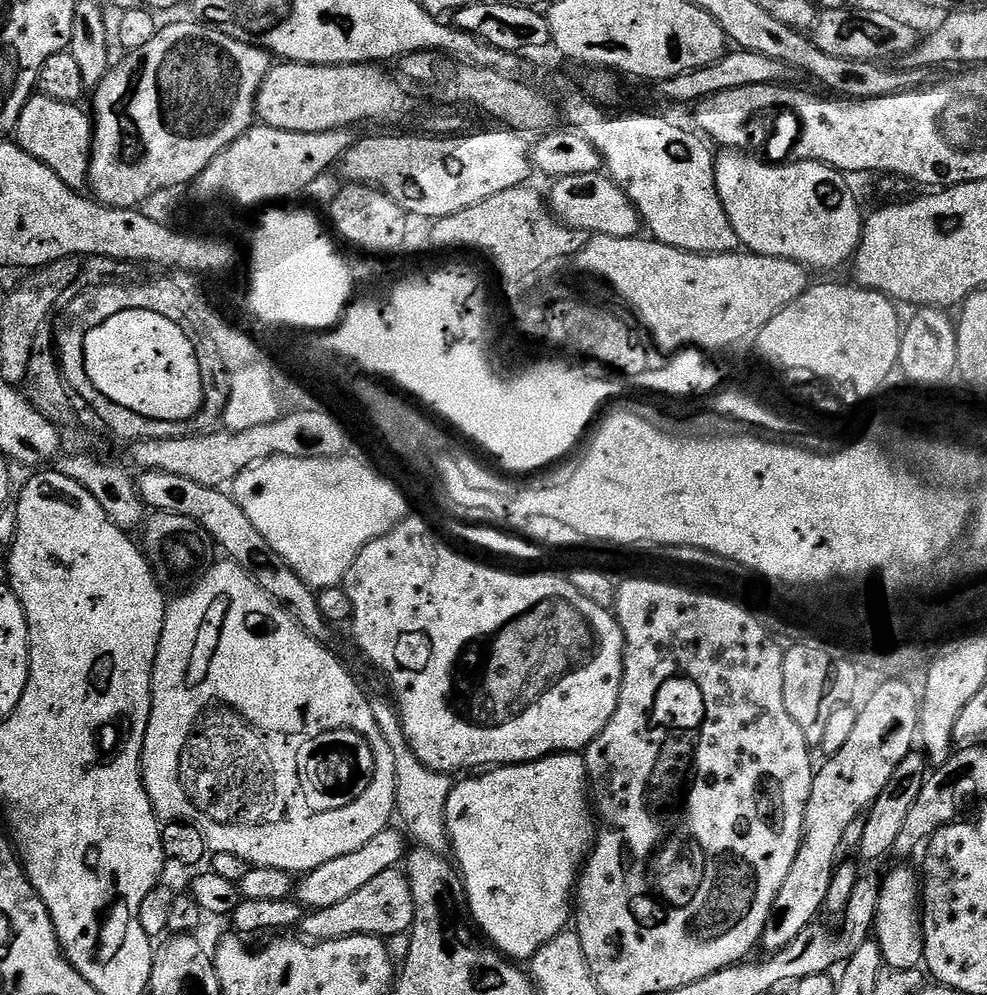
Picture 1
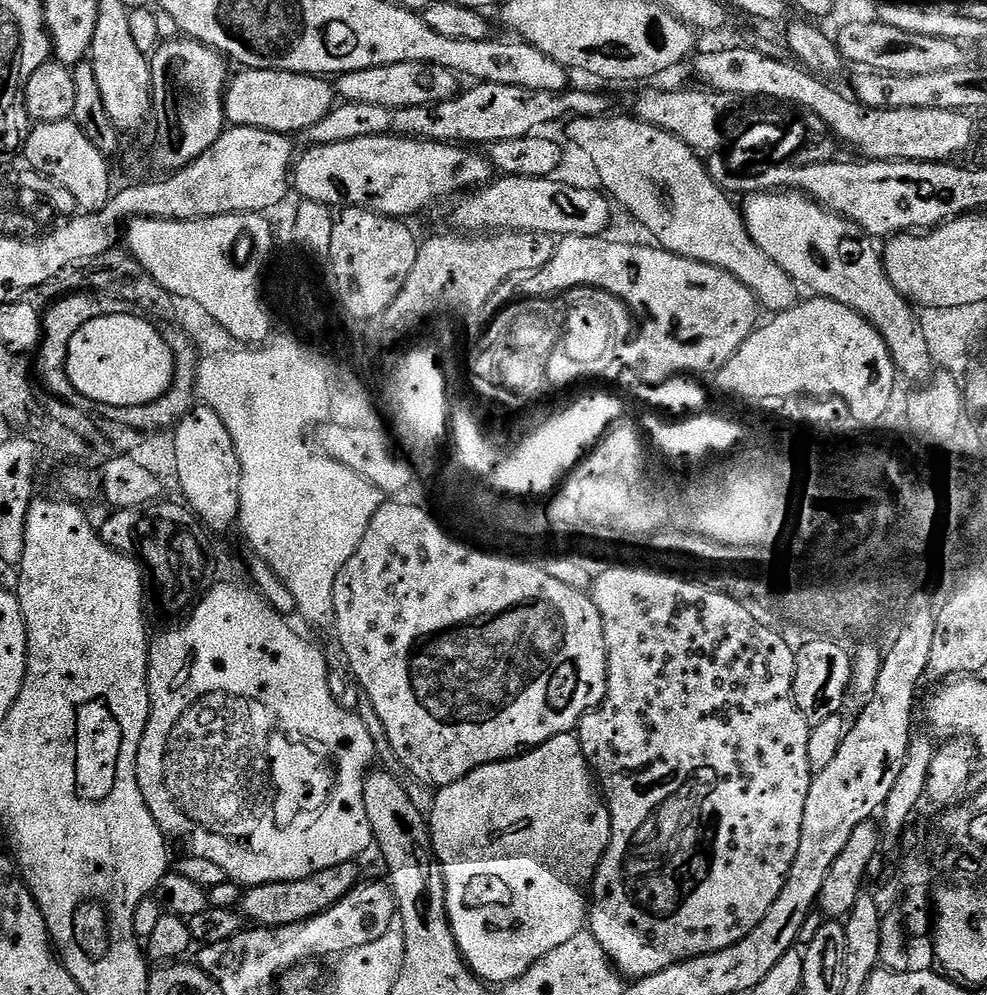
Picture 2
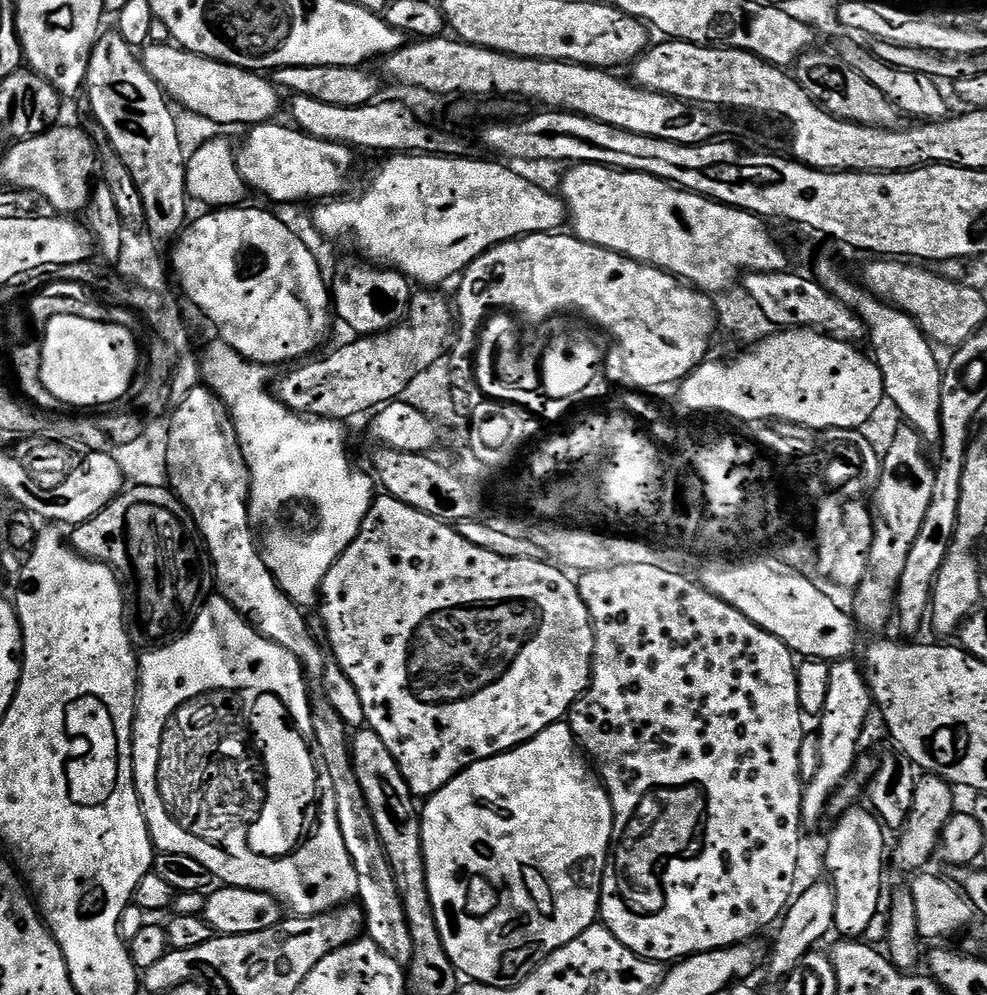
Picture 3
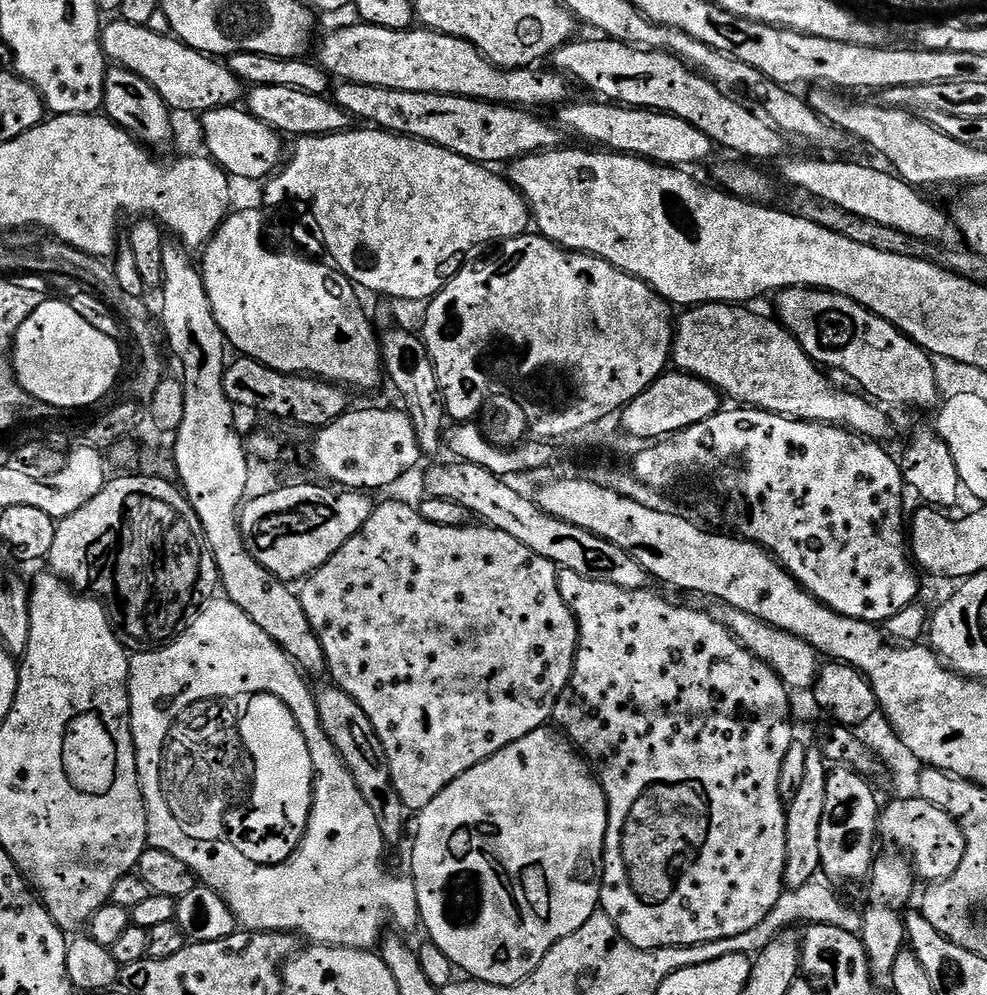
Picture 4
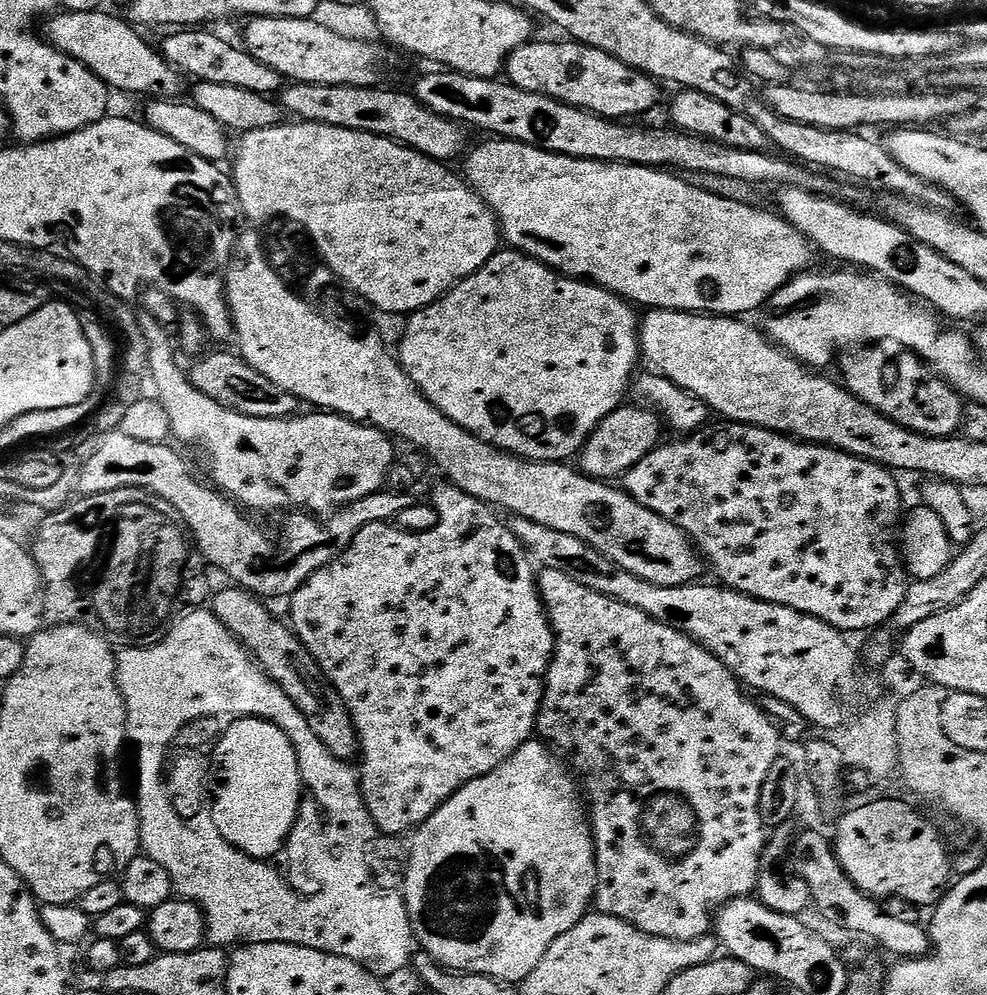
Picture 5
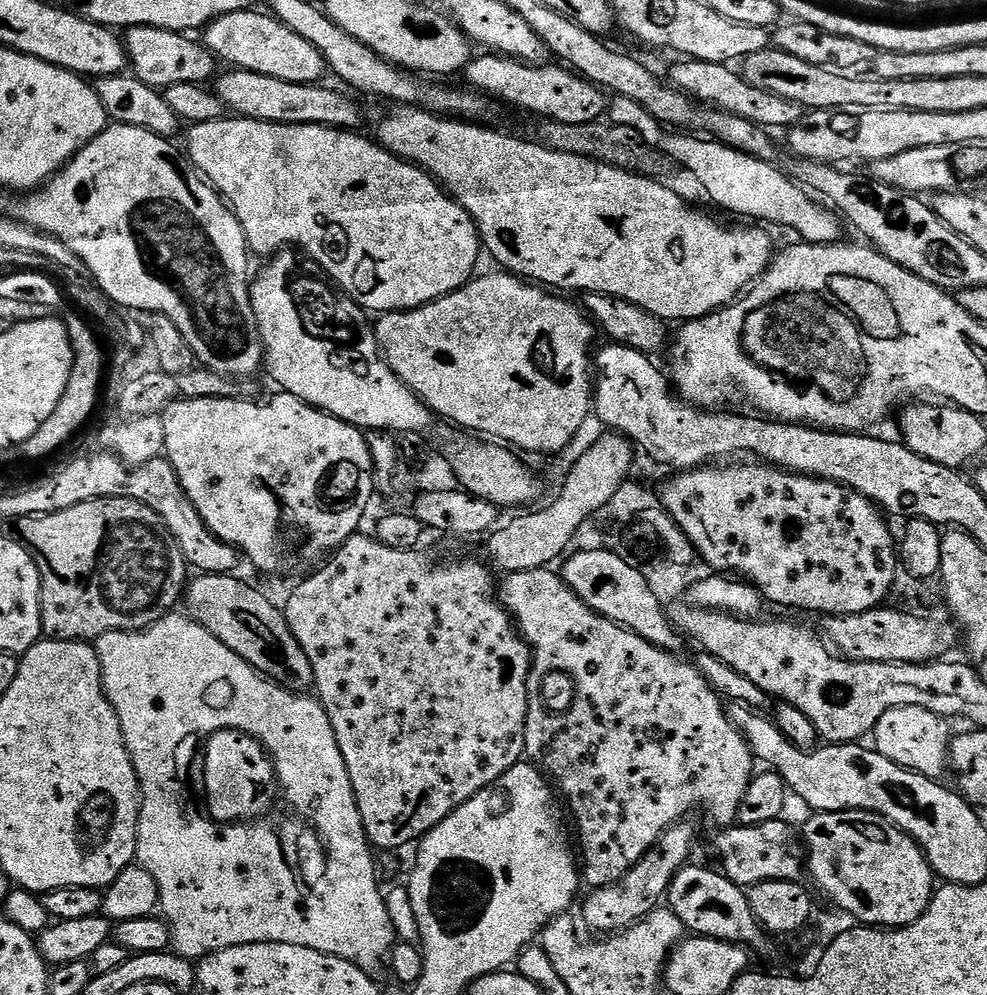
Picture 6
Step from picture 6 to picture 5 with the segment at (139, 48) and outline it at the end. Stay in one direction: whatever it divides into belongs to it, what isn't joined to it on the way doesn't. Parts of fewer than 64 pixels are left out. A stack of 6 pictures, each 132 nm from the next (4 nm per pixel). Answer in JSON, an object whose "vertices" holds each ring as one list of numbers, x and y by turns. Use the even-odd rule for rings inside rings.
{"vertices":[[176,30,168,35,172,36,164,40,164,59,185,77,193,76,193,81,218,82,221,86,242,86,242,90,254,90,263,96,272,96,285,87,286,81,278,74,278,70,262,66,262,62,251,56,247,48,215,36,212,30]]}

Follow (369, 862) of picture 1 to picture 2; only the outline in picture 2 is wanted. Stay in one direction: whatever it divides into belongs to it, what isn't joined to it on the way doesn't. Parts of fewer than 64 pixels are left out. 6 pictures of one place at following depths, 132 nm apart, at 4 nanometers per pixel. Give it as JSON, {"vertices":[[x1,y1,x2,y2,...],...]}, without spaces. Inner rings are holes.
{"vertices":[[355,863,339,864,321,872,301,875,290,882,251,885,240,897,239,911,245,921,253,920,251,923,261,928,277,928,290,926,294,922,302,922,306,918,330,910,334,902,350,894,350,890,358,882,356,867]]}

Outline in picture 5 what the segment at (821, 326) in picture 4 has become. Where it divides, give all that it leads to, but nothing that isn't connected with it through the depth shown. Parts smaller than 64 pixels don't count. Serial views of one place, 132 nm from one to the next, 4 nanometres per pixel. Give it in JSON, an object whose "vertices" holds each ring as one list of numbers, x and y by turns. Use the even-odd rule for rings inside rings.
{"vertices":[[864,346,859,350,852,350,847,353,843,357,844,361,841,359,839,361,840,368,844,371,844,380,842,379,843,387,847,388,852,395,857,396,863,404,869,404,874,410,878,410,882,413,886,418,890,418,894,422,898,422,902,426,906,426,910,430,914,430,915,432,924,432,928,436,955,436,957,433,961,431,962,421,964,418,965,405,963,403,960,404,960,400,962,401,961,393,957,392,955,388,951,387,947,380,943,379,939,372,936,371,935,368,932,367,931,364,924,363,923,360,920,359,919,356,914,352,910,352,907,350,901,351,900,356,900,365,897,368,888,368,888,356,883,352,883,347,880,346]]}

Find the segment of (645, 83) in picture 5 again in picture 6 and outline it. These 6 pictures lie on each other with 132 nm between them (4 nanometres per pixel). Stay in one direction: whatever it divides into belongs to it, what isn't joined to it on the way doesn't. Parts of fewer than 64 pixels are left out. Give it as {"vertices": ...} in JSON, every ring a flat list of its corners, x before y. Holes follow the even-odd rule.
{"vertices":[[476,54,465,66,462,79,467,87,491,96,493,101,500,103,501,100,512,108,521,108,522,111,545,121,553,120,571,125,594,123,606,112,605,93,571,68,556,62,526,64,512,56]]}

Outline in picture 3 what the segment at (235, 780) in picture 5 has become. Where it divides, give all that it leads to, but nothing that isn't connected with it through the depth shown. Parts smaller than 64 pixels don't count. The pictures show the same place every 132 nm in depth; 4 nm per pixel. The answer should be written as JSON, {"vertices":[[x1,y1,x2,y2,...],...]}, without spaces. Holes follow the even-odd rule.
{"vertices":[[264,696,264,700,256,704,256,716,252,716,252,720,256,720,256,736,260,736,260,744,264,744,268,772,272,772,272,796,268,796,268,808,264,808,260,824,252,828,252,848,256,848,256,852,276,856,276,852,288,852,288,848,292,848,292,836,304,829,312,801,312,788,318,781,318,767,308,764,308,752,304,752,300,736,284,724,284,708,280,708,272,696]]}

